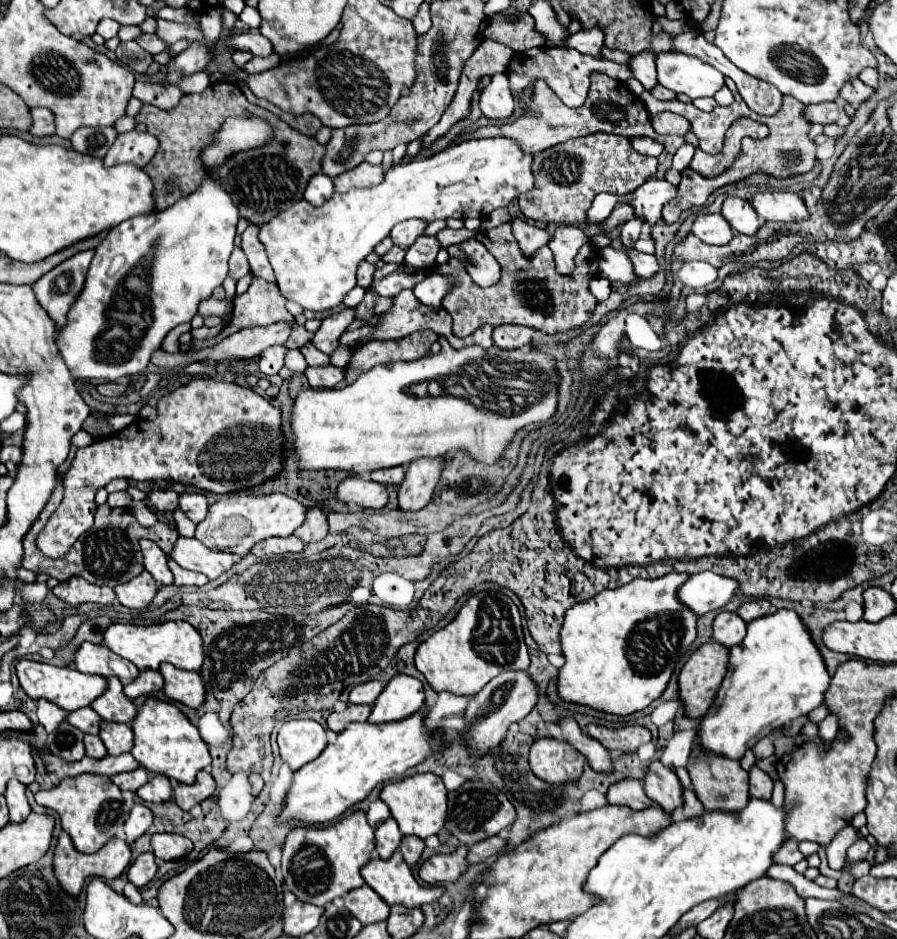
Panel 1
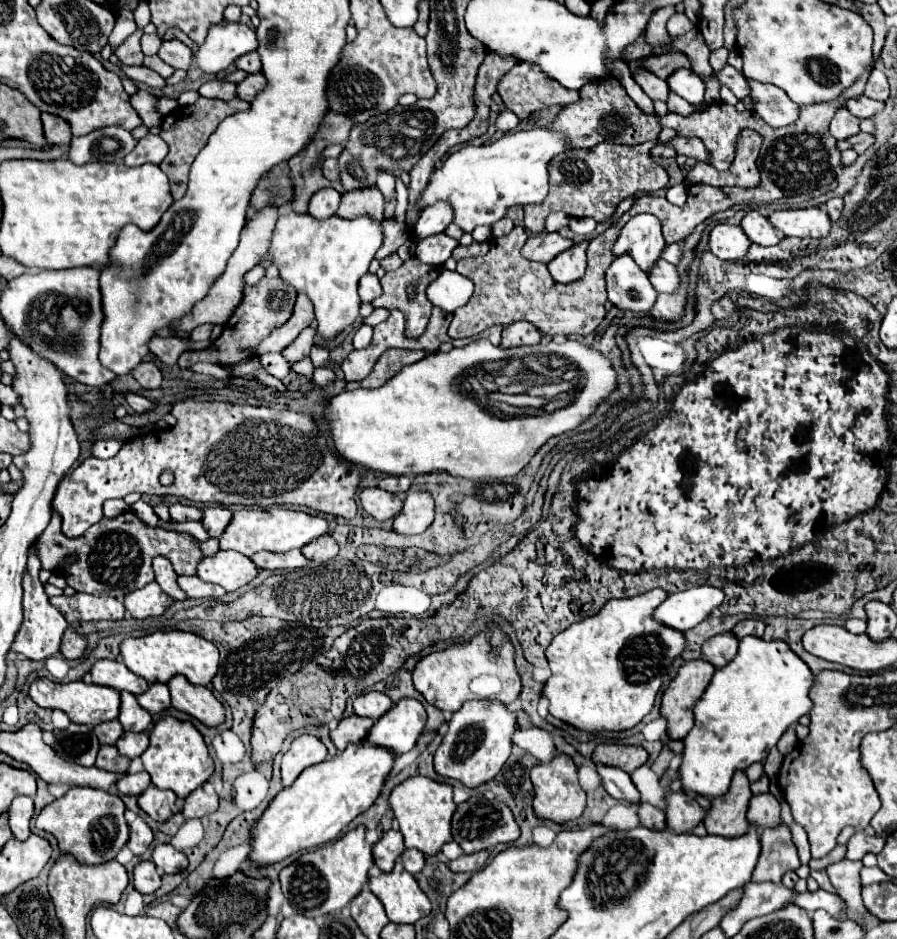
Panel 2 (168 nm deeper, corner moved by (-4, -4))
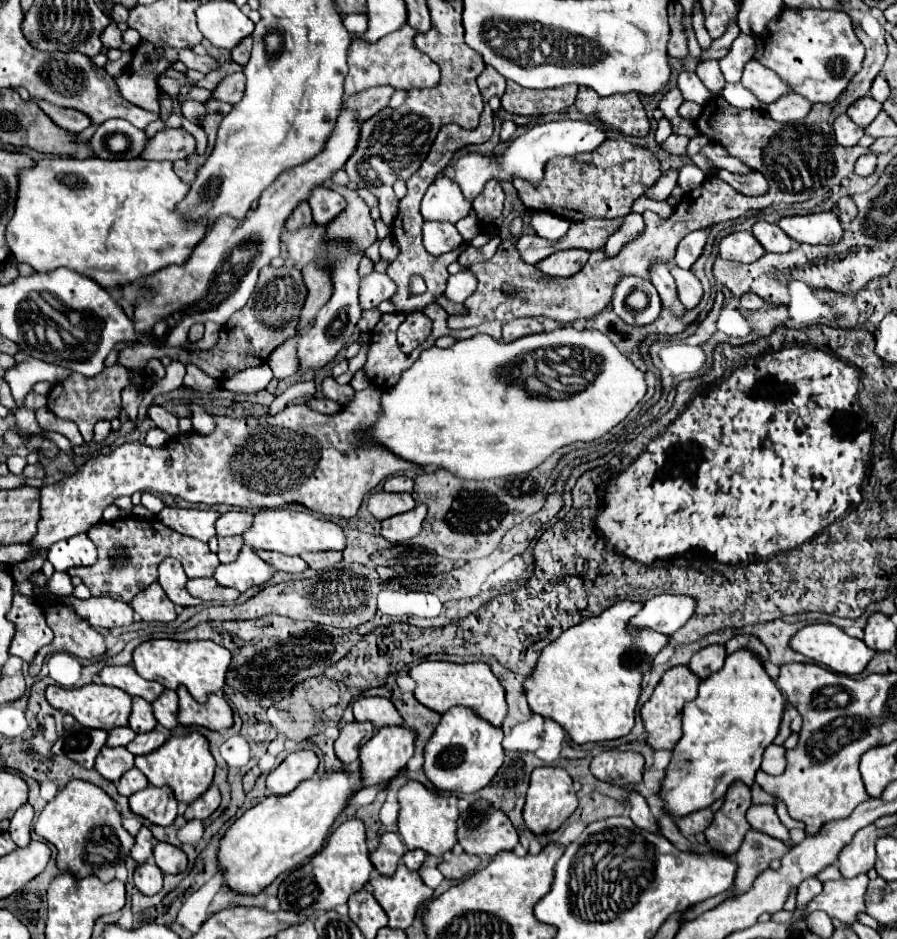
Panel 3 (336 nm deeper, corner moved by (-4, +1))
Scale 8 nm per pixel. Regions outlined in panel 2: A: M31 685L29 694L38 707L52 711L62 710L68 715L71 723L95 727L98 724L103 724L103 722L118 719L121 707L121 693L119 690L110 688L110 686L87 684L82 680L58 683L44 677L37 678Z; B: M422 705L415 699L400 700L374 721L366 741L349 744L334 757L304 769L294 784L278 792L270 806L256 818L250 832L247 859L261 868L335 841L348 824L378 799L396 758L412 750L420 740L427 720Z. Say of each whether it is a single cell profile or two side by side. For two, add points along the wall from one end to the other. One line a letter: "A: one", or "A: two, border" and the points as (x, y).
A: one
B: two, border (366, 741), (372, 745), (385, 747), (396, 757)

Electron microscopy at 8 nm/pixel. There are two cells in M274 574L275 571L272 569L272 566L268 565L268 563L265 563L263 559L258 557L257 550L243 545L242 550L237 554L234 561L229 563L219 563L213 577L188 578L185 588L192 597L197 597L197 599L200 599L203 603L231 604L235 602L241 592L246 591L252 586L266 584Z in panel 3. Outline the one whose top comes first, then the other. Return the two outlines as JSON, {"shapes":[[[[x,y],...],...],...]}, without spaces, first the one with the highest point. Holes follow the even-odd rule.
{"shapes":[[[[243,545],[234,561],[219,563],[213,579],[223,587],[244,592],[252,586],[266,584],[274,574],[272,566],[258,557],[257,550]]],[[[213,577],[188,578],[185,588],[192,597],[197,597],[206,604],[231,604],[241,593],[234,588],[219,585]]]]}

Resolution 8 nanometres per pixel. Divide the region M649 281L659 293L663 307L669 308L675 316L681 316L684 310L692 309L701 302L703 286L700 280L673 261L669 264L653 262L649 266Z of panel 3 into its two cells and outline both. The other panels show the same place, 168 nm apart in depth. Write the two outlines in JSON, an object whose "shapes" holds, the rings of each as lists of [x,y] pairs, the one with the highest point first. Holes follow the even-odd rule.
{"shapes":[[[[662,261],[653,262],[653,265],[649,266],[649,281],[659,293],[663,307],[669,308],[675,316],[681,316],[685,307],[679,303],[676,284],[667,264]]],[[[673,261],[667,266],[676,284],[679,303],[685,307],[685,310],[698,306],[703,296],[700,280],[690,270],[678,267]]]]}

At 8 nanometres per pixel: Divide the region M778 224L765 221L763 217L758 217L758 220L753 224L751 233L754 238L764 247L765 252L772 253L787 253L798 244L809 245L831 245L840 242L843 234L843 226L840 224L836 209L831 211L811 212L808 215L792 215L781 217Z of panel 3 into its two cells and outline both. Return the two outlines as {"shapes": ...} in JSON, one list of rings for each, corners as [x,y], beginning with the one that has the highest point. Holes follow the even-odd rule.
{"shapes":[[[[836,209],[781,217],[779,220],[778,227],[798,244],[831,245],[840,242],[843,234],[844,227],[840,224]]],[[[758,217],[758,220],[753,224],[751,233],[764,247],[765,252],[787,253],[798,245],[778,227],[778,224],[765,221],[763,217]]]]}

